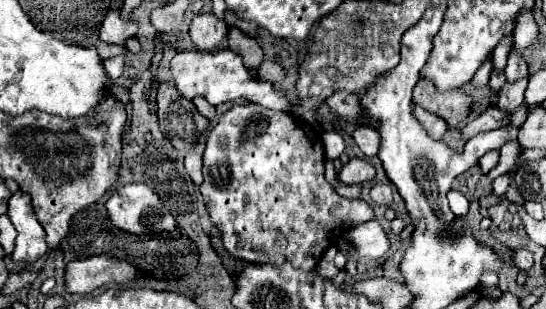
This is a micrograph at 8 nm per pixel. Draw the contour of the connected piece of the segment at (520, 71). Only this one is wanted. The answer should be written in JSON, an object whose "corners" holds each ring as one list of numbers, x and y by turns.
{"corners":[[516,49,510,51,510,55,508,55,508,65,506,65,504,73,506,73,506,81,510,81,510,83,514,83,514,81,518,81,518,79,530,75,524,57,522,57]]}

